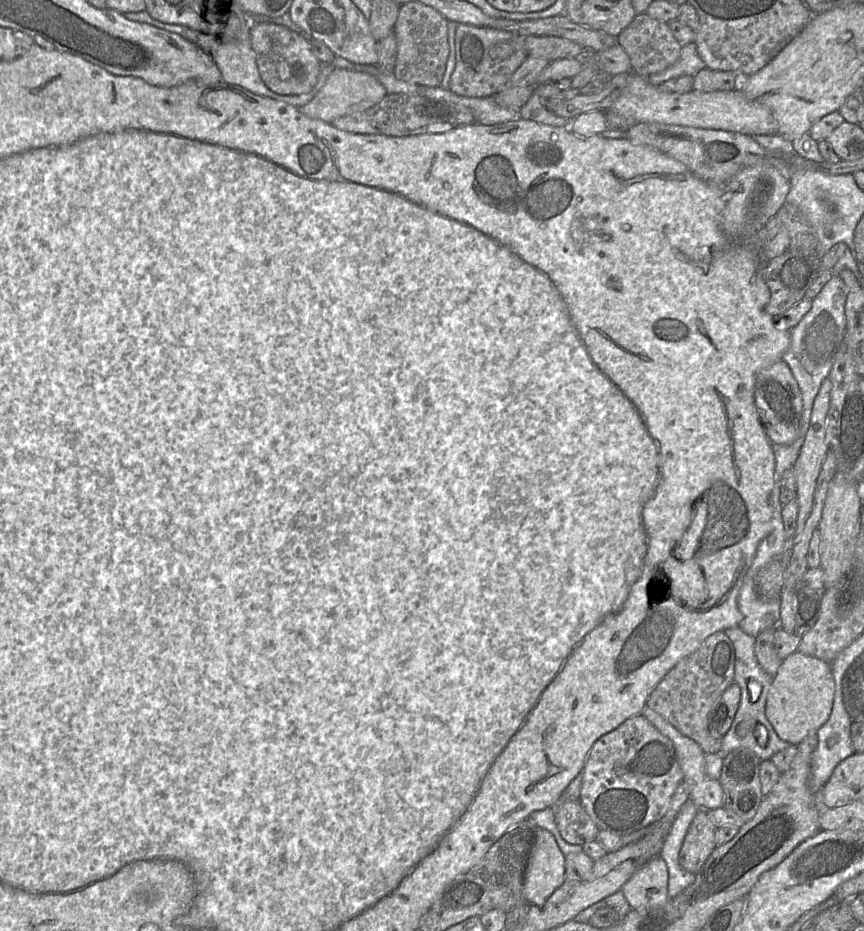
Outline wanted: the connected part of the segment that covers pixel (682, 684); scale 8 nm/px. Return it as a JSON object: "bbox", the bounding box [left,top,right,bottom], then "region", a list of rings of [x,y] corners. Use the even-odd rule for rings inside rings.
{"bbox":[647,631,735,753],"region":[[[725,631],[708,636],[692,654],[680,660],[658,683],[647,700],[647,706],[697,742],[706,753],[721,749],[722,738],[711,735],[708,715],[723,692],[734,682],[735,649]]]}

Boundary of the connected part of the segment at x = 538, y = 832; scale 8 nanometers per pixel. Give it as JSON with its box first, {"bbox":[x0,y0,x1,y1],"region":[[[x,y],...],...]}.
{"bbox":[524,827,565,905],"region":[[[536,827],[524,872],[525,901],[536,905],[545,903],[565,880],[565,855],[548,830]]]}

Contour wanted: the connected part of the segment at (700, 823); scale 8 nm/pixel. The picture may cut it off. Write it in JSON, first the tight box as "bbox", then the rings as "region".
{"bbox":[679,809,716,873],"region":[[[699,809],[683,840],[679,853],[679,864],[688,872],[698,873],[716,847],[715,825],[707,810]]]}

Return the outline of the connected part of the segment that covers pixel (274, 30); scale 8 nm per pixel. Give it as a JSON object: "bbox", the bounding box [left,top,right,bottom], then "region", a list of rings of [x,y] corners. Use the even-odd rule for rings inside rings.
{"bbox":[250,22,322,95],"region":[[[260,22],[250,29],[250,40],[260,77],[271,91],[281,95],[299,95],[312,90],[322,65],[301,35],[282,25]]]}

